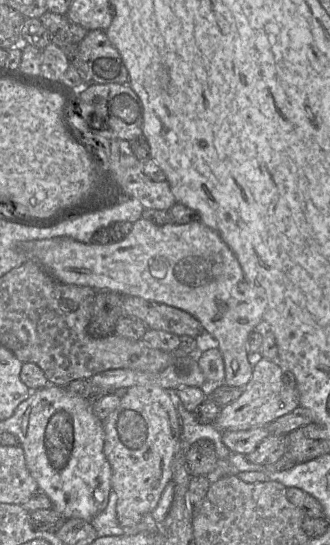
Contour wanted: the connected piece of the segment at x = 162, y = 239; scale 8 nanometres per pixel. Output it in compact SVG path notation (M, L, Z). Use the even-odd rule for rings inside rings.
M141 217L133 223L130 233L119 242L94 244L92 242L82 243L71 238L58 237L52 239L27 241L19 245L19 250L27 256L28 260L32 259L37 261L46 272L62 283L88 286L96 291L112 291L125 296L136 296L148 301L166 304L191 314L201 323L203 330L210 333L219 343L218 348L222 353L225 369L224 384L231 387L245 387L250 381L253 374L253 366L251 365L248 356L248 340L250 334L254 330L264 327L263 318L268 306L267 295L262 287L246 281L241 265L231 249L216 231L203 224L199 219L185 224L169 222L164 225L156 225Z

